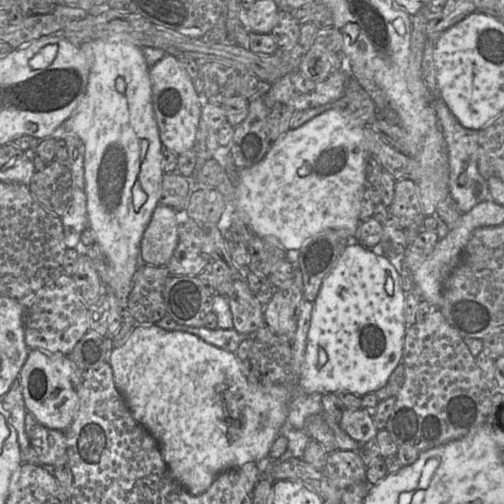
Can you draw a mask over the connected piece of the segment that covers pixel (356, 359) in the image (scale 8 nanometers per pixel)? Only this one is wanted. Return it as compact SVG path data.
M355 241L348 242L313 301L305 360L298 379L299 389L307 394L348 391L362 397L386 385L392 371L402 362L407 330L405 296L393 260L377 248L367 248Z

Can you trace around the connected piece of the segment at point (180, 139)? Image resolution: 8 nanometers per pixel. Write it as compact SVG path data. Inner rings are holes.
M165 55L149 68L152 105L163 148L180 155L194 148L196 133L202 115L198 95L177 58Z

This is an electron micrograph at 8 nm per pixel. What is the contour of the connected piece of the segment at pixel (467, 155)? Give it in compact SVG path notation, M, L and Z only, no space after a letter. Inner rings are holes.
M441 98L435 100L435 111L448 151L449 195L458 209L466 213L478 203L490 199L488 180L478 171L478 131L463 127Z

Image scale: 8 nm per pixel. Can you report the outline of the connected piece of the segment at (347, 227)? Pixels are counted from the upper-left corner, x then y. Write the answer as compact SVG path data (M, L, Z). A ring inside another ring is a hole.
M326 110L271 143L260 162L239 170L239 181L235 187L236 206L248 215L256 236L286 251L300 250L305 241L327 229L345 233L348 239L355 238L367 184L365 160L368 152L364 128L350 123L343 110Z

